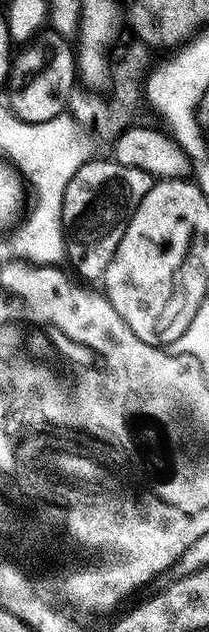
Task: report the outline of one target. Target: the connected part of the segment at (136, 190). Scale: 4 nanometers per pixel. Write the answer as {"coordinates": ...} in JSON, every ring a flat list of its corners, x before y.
{"coordinates":[[114,158,88,160,75,178,67,182,61,215,65,254,68,263,73,263,72,271,82,281,97,282,104,277,107,266,111,266,111,258,115,258,115,250,127,230,129,219,154,183,155,177,149,172,136,169,135,166,121,165]]}

